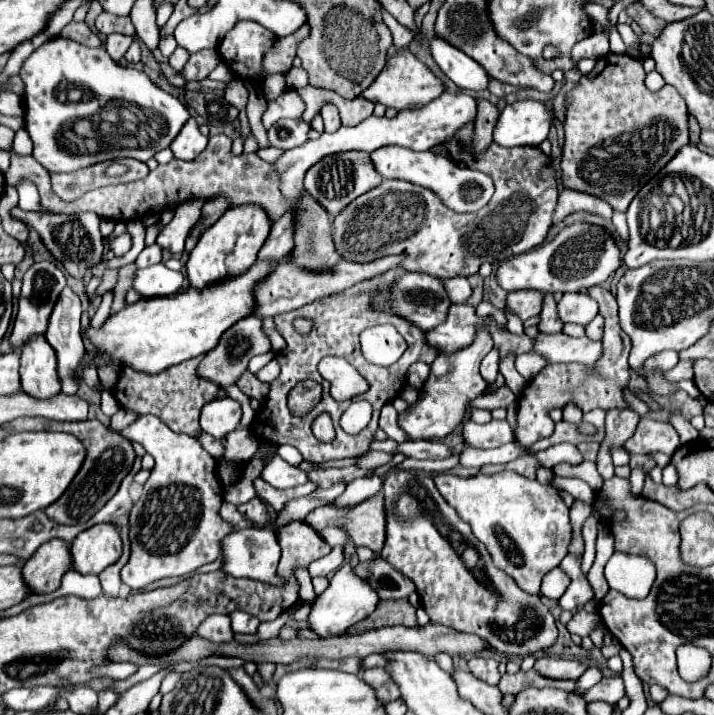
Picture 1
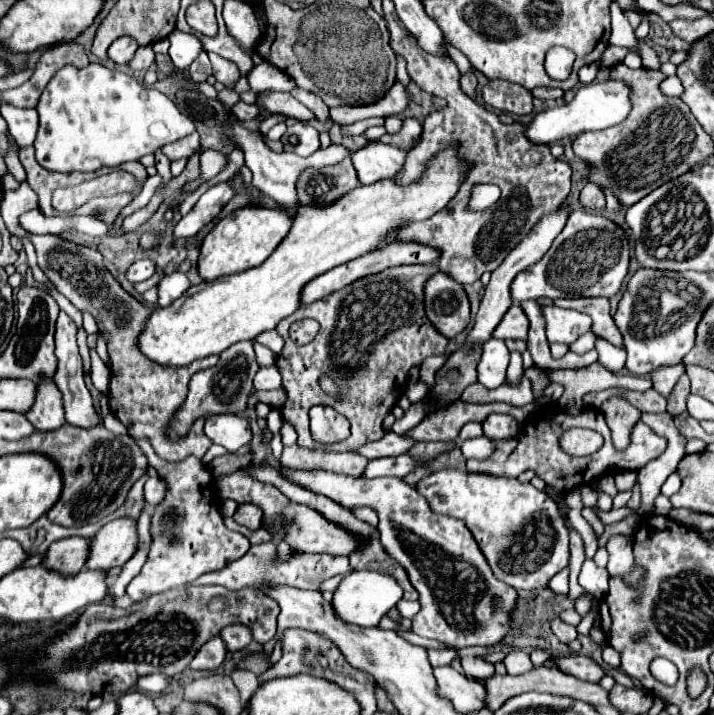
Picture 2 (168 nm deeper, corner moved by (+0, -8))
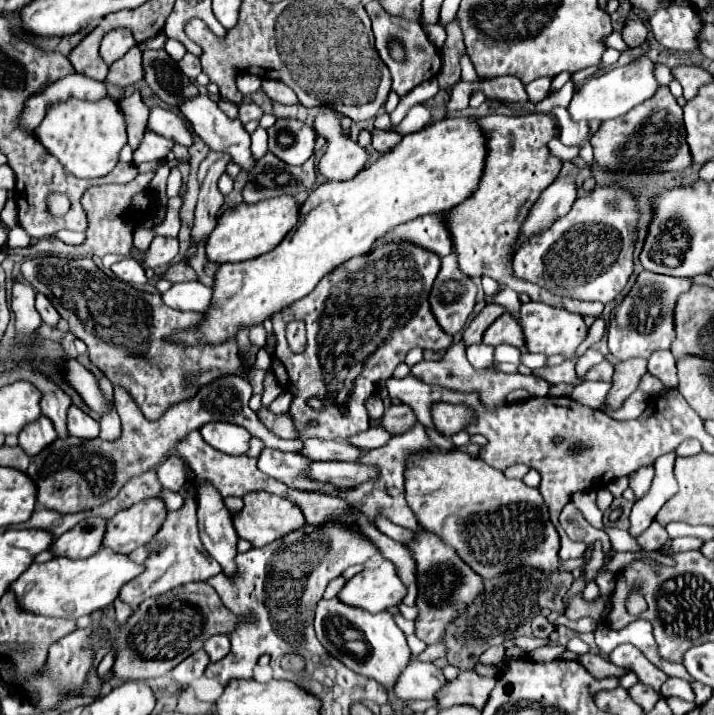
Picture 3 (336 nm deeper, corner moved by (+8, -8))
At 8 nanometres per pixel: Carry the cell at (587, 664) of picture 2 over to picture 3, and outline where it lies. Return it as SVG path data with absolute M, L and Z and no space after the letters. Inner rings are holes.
M584 654L578 656L580 664L584 664L584 668L588 668L588 672L592 672L592 676L600 678L608 678L608 676L622 676L626 670L614 666L608 658L600 656L600 654Z

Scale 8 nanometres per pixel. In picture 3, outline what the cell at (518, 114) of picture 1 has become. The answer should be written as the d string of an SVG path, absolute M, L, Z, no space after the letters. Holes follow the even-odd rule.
M640 56L622 68L614 68L614 70L608 70L606 74L598 74L598 76L588 78L588 82L584 82L580 86L580 90L574 92L574 98L568 104L570 118L574 122L580 122L580 120L606 122L612 118L620 118L626 112L630 112L636 104L648 100L656 92L656 88L658 88L658 82L652 74L652 62L644 56Z

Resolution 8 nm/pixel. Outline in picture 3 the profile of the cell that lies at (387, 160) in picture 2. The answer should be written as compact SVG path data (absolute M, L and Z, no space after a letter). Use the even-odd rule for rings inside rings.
M322 110L316 116L314 128L328 140L328 150L322 156L318 170L326 180L352 180L358 172L366 168L366 162L370 160L370 150L346 138L334 124L340 124L338 112Z

